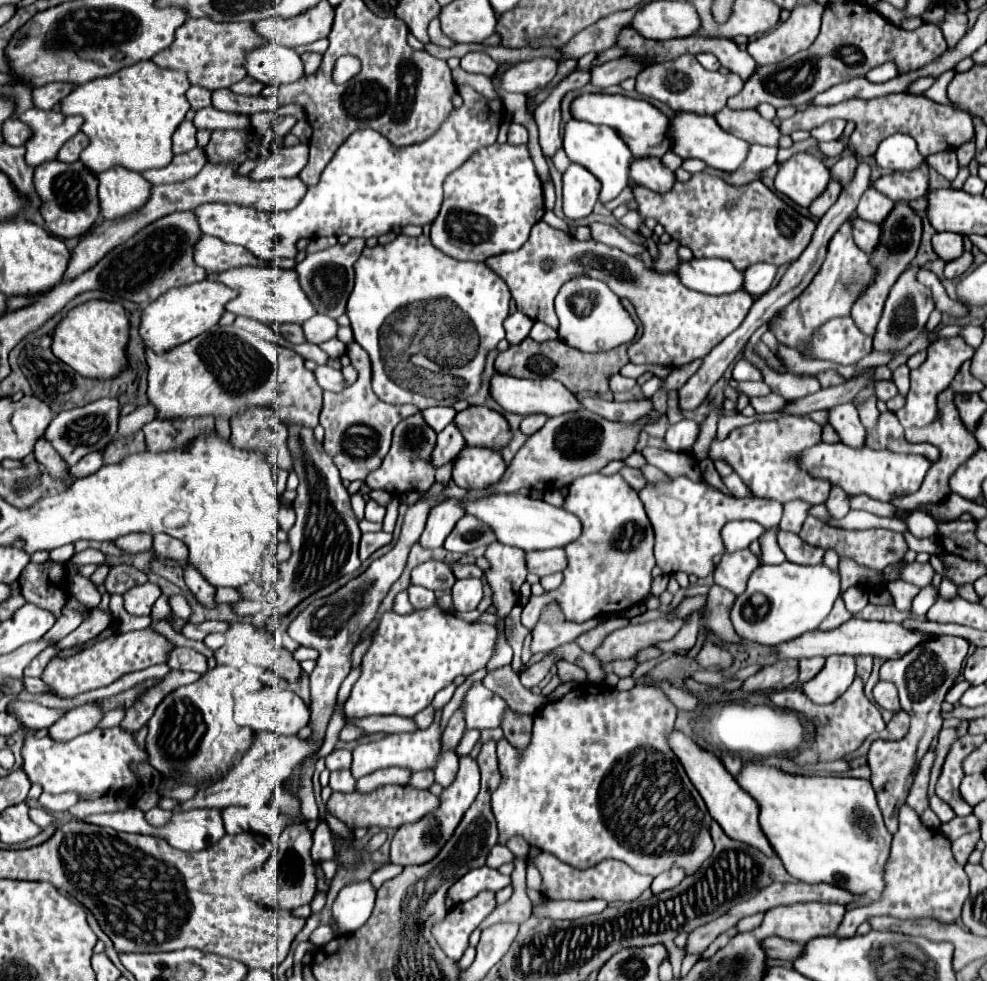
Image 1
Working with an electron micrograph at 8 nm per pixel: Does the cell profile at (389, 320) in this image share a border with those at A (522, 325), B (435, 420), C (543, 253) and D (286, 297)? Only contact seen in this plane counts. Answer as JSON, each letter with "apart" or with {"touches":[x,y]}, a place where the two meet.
{"A":{"touches":[504,326]},"B":{"touches":[438,405]},"C":{"touches":[500,278]},"D":"apart"}

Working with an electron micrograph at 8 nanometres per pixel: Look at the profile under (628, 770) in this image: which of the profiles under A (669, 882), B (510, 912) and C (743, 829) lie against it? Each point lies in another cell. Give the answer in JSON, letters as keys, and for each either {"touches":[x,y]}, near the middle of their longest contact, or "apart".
{"A":{"touches":[670,867]},"B":{"touches":[519,837]},"C":{"touches":[688,775]}}

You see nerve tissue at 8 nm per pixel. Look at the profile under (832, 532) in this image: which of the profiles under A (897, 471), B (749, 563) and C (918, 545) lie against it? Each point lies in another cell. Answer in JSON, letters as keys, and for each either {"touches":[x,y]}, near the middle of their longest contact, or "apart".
{"A":"apart","B":"apart","C":{"touches":[905,541]}}

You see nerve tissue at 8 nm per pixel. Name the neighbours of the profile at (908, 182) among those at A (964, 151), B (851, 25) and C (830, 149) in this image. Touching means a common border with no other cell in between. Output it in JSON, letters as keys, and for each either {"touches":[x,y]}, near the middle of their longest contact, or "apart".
{"A":"apart","B":"apart","C":"apart"}

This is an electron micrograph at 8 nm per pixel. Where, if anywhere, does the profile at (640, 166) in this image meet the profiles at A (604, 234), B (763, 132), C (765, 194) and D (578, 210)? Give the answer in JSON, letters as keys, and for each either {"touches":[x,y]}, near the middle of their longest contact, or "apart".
{"A":"apart","B":"apart","C":{"touches":[653,190]},"D":"apart"}

